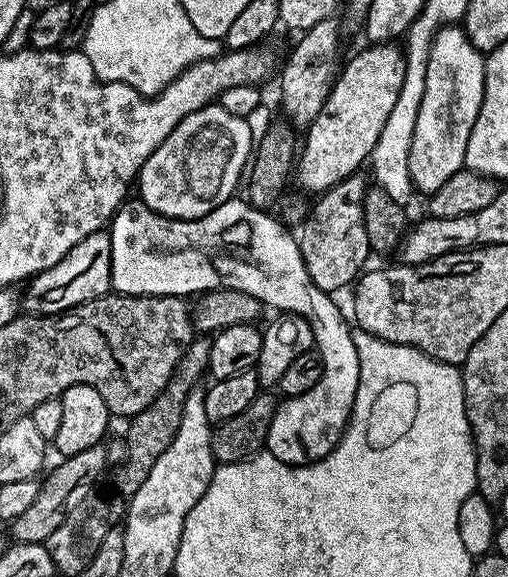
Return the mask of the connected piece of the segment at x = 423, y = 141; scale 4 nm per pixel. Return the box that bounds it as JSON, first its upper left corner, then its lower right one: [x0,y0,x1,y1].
[411,25,486,192]

